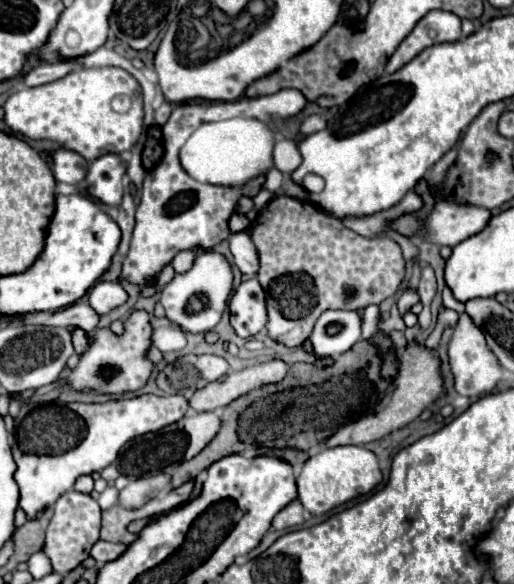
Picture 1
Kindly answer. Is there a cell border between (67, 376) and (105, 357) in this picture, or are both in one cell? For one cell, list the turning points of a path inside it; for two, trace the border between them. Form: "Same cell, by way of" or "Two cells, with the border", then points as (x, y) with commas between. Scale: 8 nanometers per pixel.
Same cell, by way of (86, 366)

